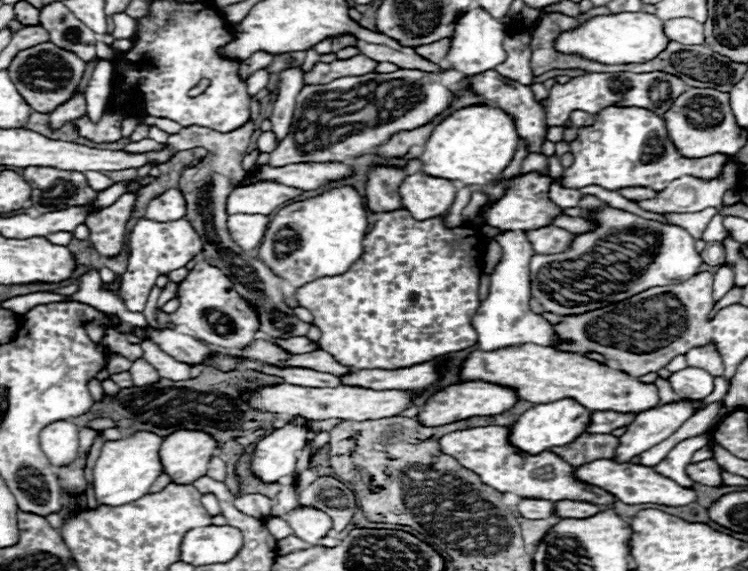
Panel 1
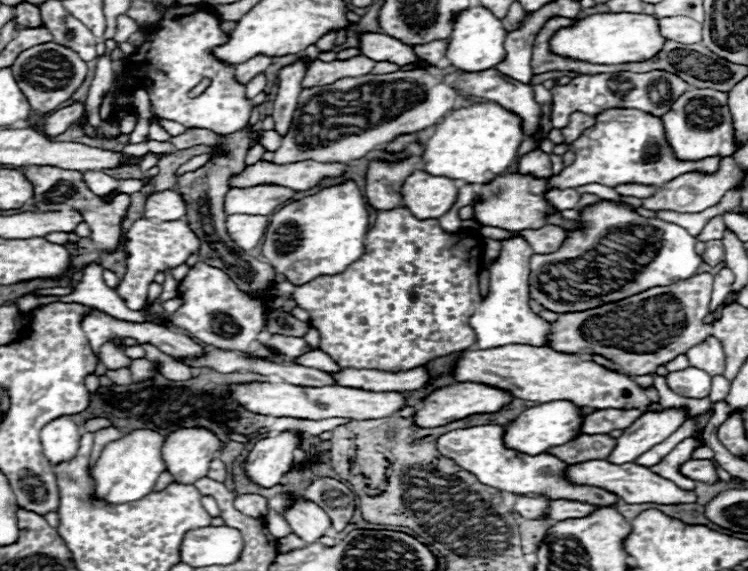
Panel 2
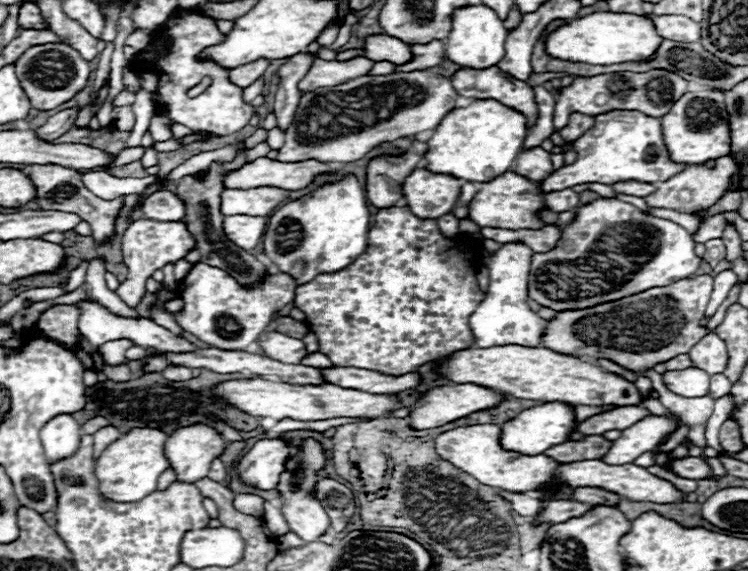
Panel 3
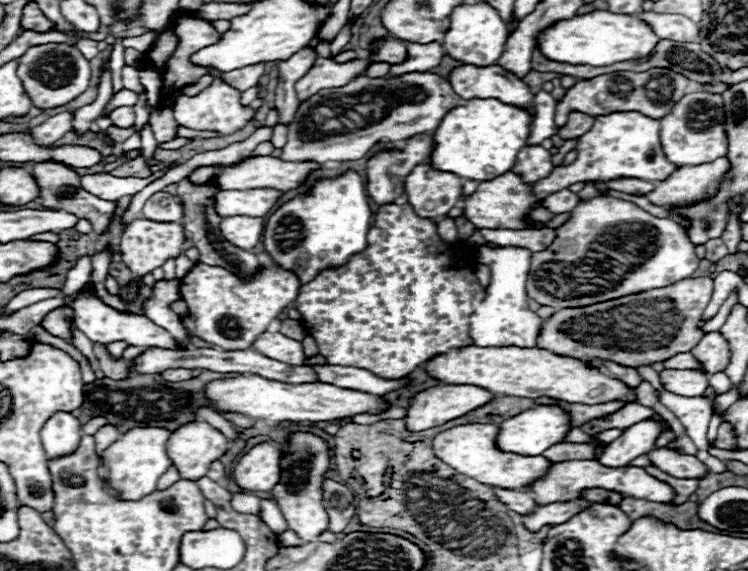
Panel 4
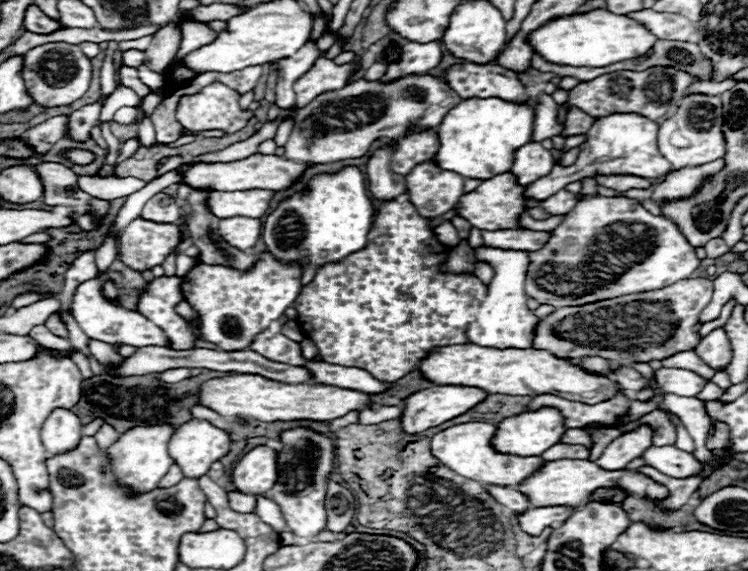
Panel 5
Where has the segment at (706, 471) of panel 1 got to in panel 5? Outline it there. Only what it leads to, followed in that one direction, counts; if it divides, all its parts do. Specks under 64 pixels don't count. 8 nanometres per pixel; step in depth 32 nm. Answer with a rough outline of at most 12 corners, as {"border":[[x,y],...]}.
{"border":[[652,446],[644,452],[648,466],[688,478],[702,464],[676,446]]}

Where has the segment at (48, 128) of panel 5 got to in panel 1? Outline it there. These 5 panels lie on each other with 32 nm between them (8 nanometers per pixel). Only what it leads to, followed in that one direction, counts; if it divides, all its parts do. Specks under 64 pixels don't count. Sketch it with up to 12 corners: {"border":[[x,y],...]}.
{"border":[[74,96],[50,114],[50,124],[60,128],[64,122],[84,116],[86,98]]}

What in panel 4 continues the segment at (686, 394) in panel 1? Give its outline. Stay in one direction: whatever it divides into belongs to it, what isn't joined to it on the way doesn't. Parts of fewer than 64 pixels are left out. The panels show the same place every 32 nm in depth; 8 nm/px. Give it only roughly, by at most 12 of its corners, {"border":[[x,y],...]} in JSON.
{"border":[[664,370],[660,380],[678,396],[702,396],[708,374],[700,370]]}

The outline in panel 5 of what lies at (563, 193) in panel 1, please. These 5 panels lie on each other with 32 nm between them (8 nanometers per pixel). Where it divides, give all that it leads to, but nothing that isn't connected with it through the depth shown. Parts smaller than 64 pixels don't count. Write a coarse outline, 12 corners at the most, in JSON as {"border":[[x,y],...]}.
{"border":[[560,190],[542,202],[552,216],[568,214],[578,204],[576,194]]}

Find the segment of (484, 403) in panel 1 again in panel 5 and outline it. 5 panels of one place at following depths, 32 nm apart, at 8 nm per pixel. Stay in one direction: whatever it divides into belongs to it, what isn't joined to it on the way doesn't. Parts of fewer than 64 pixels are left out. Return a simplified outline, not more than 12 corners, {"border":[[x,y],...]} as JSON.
{"border":[[432,386],[406,398],[408,434],[440,426],[490,394]]}

